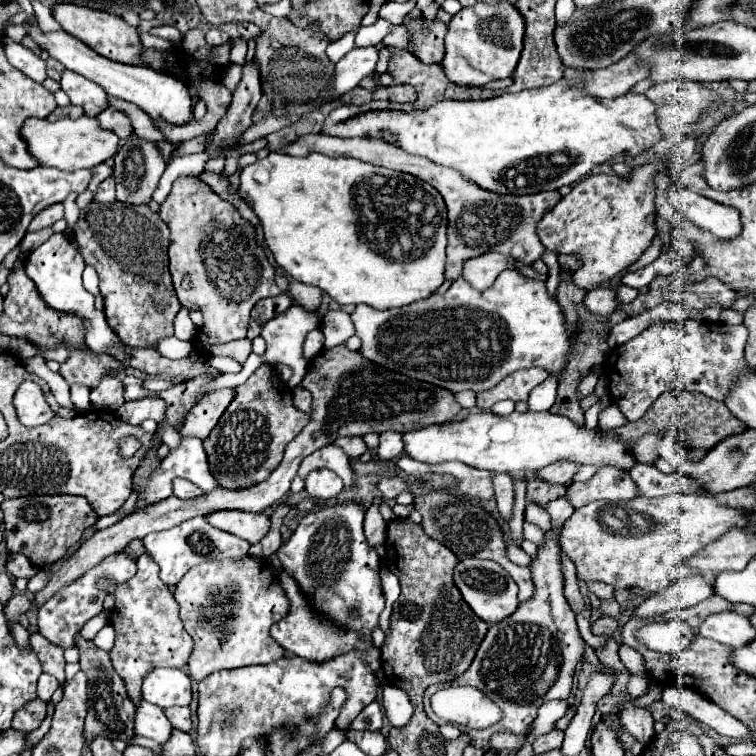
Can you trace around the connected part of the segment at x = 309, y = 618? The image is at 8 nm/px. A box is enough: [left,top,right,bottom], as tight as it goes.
[270,571,380,667]

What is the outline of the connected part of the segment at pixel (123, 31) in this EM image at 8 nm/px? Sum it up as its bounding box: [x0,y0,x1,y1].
[52,3,142,65]

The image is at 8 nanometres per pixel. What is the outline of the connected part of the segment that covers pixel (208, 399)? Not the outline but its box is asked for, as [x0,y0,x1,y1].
[180,389,234,439]

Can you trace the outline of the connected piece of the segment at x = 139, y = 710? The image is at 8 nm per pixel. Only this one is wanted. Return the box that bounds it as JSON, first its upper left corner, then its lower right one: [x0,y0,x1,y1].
[134,701,172,743]

